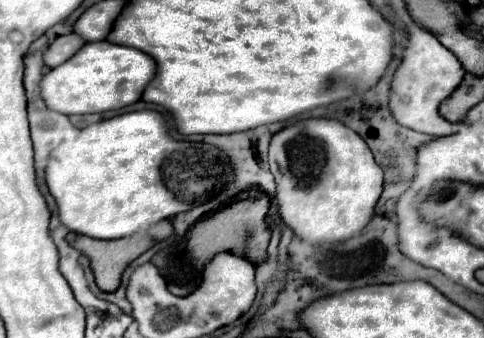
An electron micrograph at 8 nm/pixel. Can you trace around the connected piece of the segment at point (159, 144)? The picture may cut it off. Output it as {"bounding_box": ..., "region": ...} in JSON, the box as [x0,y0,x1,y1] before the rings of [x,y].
{"bounding_box":[44,110,232,240],"region":[[[156,110],[128,112],[82,128],[74,140],[66,140],[50,152],[44,172],[46,186],[58,204],[60,222],[70,232],[100,240],[116,240],[146,232],[156,222],[206,202],[216,180],[232,180],[232,168],[222,150],[210,144],[172,140],[164,118]]]}

